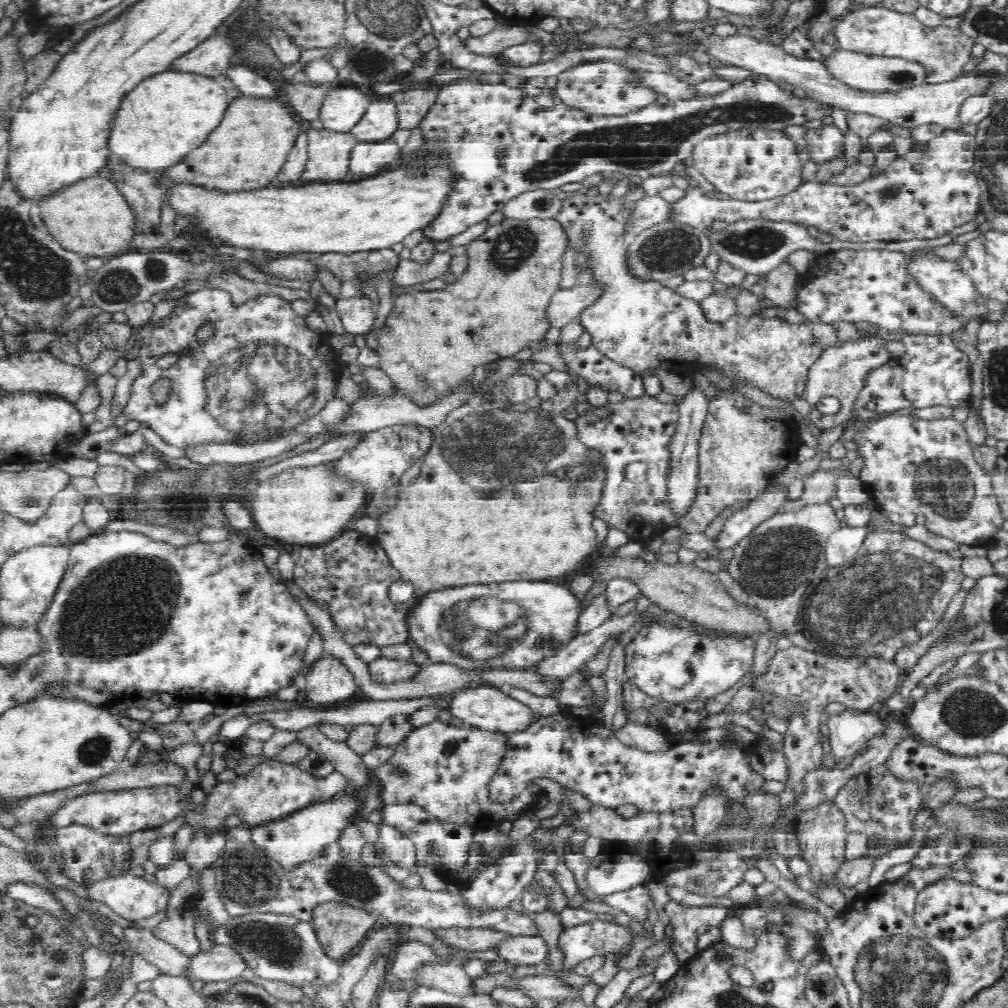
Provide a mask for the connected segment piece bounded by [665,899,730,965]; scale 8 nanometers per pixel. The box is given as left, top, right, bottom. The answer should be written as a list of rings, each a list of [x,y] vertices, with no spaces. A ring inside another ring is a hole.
[[[672,899],[666,903],[665,912],[670,918],[673,930],[670,946],[680,965],[699,954],[698,938],[710,928],[718,928],[729,911],[729,908],[720,904],[690,906],[676,903]]]

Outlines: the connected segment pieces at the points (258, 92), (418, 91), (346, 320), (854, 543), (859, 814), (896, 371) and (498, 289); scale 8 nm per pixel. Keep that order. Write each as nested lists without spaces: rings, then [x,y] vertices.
[[[232,66],[226,71],[226,75],[230,77],[241,96],[251,99],[277,99],[278,88],[272,84],[270,77],[260,77],[258,73],[240,66]]]
[[[422,86],[410,91],[403,91],[403,102],[398,104],[398,117],[401,129],[419,128],[426,114],[440,94],[438,87]]]
[[[365,297],[336,300],[334,310],[342,321],[344,330],[353,336],[364,338],[374,326],[375,311]]]
[[[843,523],[827,540],[825,555],[828,566],[844,566],[851,556],[862,549],[868,534],[868,525],[851,526]]]
[[[883,764],[878,766],[876,772],[868,772],[852,782],[848,782],[842,790],[838,791],[832,803],[843,816],[843,829],[846,836],[850,834],[863,834],[866,840],[876,840],[879,850],[888,854],[896,848],[904,848],[914,835],[912,821],[916,818],[919,804],[924,798],[915,784],[904,784],[890,776]]]
[[[908,336],[906,338],[908,356],[898,358],[900,365],[880,368],[869,375],[869,382],[862,391],[854,418],[848,422],[850,426],[855,419],[870,418],[882,412],[898,410],[900,408],[928,408],[930,406],[949,406],[950,408],[969,408],[973,404],[972,379],[970,379],[970,358],[966,351],[958,350],[955,341],[950,336]]]
[[[505,217],[466,246],[470,266],[456,283],[431,292],[397,297],[380,330],[377,350],[378,368],[392,379],[397,394],[420,410],[428,410],[442,400],[466,391],[480,366],[512,357],[518,352],[544,352],[548,348],[546,332],[552,328],[550,302],[559,291],[561,258],[569,243],[566,230],[556,218],[522,220]]]

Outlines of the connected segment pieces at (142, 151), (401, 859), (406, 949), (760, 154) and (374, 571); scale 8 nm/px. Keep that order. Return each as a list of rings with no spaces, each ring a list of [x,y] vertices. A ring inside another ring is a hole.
[[[169,70],[152,76],[122,100],[113,120],[111,153],[138,170],[155,173],[172,168],[208,141],[222,124],[228,106],[226,92],[212,78]]]
[[[382,822],[378,826],[379,841],[382,850],[390,862],[398,867],[413,870],[416,866],[416,846],[409,836],[402,831]]]
[[[406,941],[396,952],[394,960],[389,965],[384,983],[409,980],[414,976],[414,969],[418,968],[418,964],[428,964],[434,960],[440,960],[440,958],[434,955],[428,945]]]
[[[741,131],[702,140],[693,150],[693,167],[730,199],[762,202],[798,188],[803,164],[792,140],[784,132]]]
[[[345,531],[341,536],[330,540],[328,544],[305,546],[300,550],[293,579],[306,590],[312,600],[328,606],[333,622],[340,629],[344,640],[353,647],[360,644],[385,647],[407,642],[410,635],[409,617],[414,608],[410,603],[396,603],[390,599],[390,588],[400,581],[400,575],[394,570],[375,535]]]

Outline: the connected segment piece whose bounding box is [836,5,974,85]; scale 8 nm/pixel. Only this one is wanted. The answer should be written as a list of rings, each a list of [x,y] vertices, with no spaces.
[[[876,5],[860,9],[848,14],[836,28],[838,48],[844,51],[858,52],[869,56],[905,59],[919,63],[926,70],[926,82],[940,84],[950,82],[966,74],[964,68],[972,58],[971,50],[974,42],[959,29],[947,28],[944,25],[929,26],[918,21],[912,13],[898,13]]]

